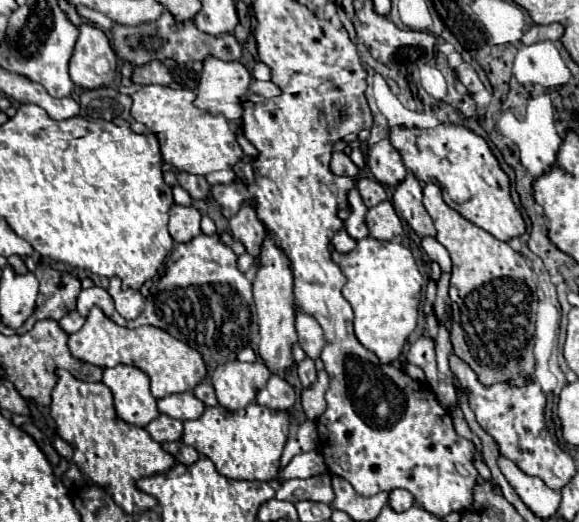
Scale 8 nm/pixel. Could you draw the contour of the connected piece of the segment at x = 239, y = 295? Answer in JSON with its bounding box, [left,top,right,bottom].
[77,233,259,363]

